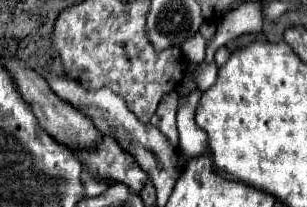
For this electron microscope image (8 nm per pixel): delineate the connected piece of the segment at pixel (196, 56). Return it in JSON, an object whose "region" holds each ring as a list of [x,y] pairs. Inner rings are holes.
{"region":[[[195,34],[191,40],[187,40],[181,46],[181,50],[183,50],[183,54],[185,54],[187,60],[191,60],[195,64],[201,64],[203,58],[205,58],[205,46],[207,46],[207,42],[203,40],[203,36],[201,34]]]}

